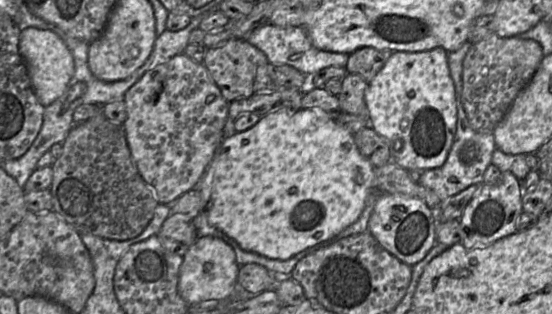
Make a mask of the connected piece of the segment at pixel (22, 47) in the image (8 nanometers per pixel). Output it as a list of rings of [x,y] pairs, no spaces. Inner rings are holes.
[[[27,27],[20,33],[19,50],[27,65],[32,87],[39,102],[44,107],[52,104],[64,93],[74,75],[74,60],[68,47],[50,30]]]

